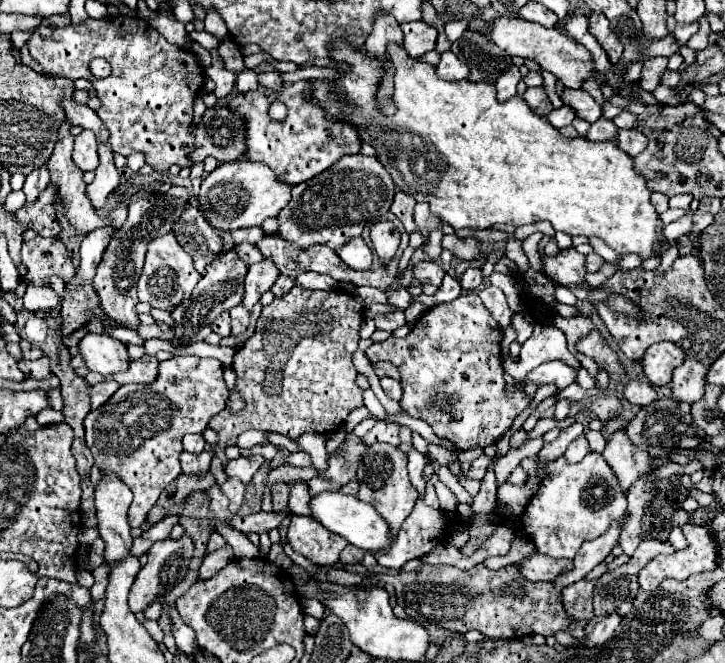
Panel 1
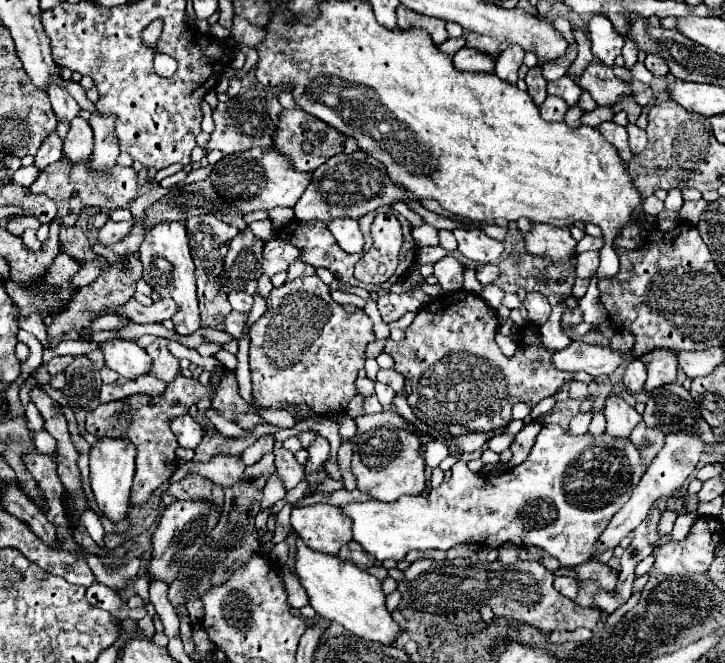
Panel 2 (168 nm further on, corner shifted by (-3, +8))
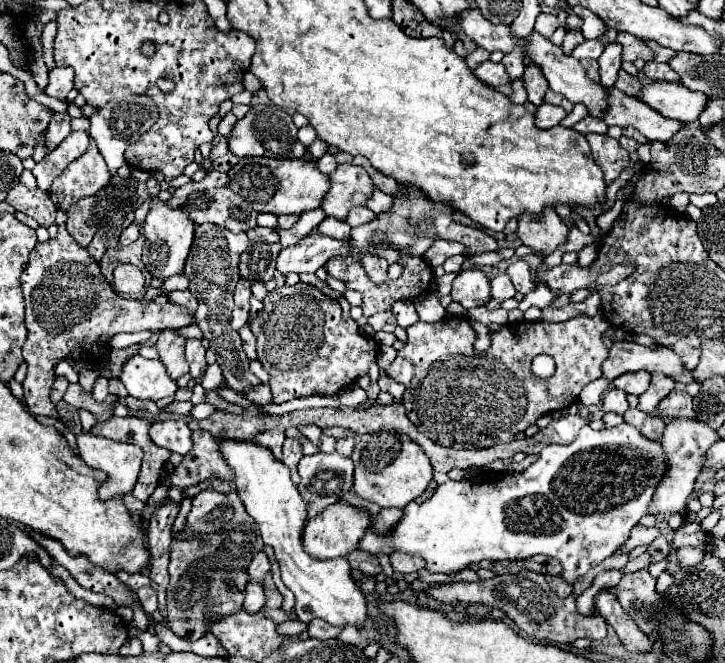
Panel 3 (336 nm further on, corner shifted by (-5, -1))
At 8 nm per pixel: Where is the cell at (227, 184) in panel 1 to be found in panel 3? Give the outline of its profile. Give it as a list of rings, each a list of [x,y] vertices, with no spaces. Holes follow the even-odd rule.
[[[243,158],[229,172],[229,190],[243,196],[253,210],[279,214],[303,214],[319,208],[323,192],[327,192],[327,176],[319,172],[315,162],[277,160],[277,158]]]

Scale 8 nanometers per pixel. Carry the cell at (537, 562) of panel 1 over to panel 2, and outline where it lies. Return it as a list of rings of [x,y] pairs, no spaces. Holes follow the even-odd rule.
[[[597,559],[587,561],[579,567],[573,567],[573,569],[557,569],[553,575],[555,577],[557,575],[573,575],[577,579],[591,579],[605,591],[615,591],[615,587],[617,587],[617,571]]]

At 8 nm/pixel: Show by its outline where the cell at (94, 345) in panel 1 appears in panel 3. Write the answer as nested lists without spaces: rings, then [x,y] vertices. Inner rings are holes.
[[[139,354],[123,364],[119,380],[127,388],[129,396],[153,402],[169,398],[177,390],[177,382],[167,376],[159,360],[147,360]]]

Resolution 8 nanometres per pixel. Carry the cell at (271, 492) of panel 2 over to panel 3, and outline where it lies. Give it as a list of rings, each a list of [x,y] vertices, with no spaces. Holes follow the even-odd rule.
[[[221,440],[219,450],[223,452],[227,464],[235,472],[235,486],[247,514],[259,524],[261,538],[265,544],[273,546],[275,558],[281,564],[281,578],[285,586],[295,594],[295,610],[303,622],[321,618],[333,626],[345,628],[365,628],[367,616],[367,596],[363,594],[359,582],[351,576],[351,566],[345,558],[315,560],[301,546],[301,528],[307,520],[305,502],[297,486],[289,478],[287,466],[275,460],[267,448],[249,442]]]

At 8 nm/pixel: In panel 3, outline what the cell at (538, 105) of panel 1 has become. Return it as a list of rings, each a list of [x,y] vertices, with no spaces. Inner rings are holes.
[[[529,64],[525,68],[525,74],[523,74],[523,82],[525,82],[525,90],[527,90],[527,100],[533,104],[533,106],[541,106],[543,104],[543,96],[547,92],[547,80],[543,76],[543,72]]]

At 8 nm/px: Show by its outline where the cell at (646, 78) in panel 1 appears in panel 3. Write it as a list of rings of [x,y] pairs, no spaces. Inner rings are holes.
[[[651,60],[651,62],[647,62],[645,64],[645,76],[649,78],[649,80],[663,80],[663,82],[677,82],[677,74],[667,66],[667,64],[661,64],[661,62],[655,62],[655,60]]]

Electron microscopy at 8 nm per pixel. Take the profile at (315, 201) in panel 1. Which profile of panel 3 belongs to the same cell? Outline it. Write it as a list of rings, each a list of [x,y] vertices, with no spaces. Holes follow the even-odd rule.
[[[339,164],[329,176],[331,188],[321,200],[321,210],[325,216],[333,216],[337,220],[345,220],[349,210],[355,206],[367,206],[367,200],[373,196],[377,186],[363,166],[355,164]]]

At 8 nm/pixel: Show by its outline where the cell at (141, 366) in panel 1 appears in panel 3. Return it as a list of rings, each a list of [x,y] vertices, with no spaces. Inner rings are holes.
[[[163,330],[155,344],[155,348],[159,352],[159,360],[163,362],[163,366],[167,368],[167,374],[173,380],[177,380],[179,376],[189,372],[189,366],[187,366],[185,354],[183,354],[183,342],[185,342],[185,338],[177,336],[173,330]]]

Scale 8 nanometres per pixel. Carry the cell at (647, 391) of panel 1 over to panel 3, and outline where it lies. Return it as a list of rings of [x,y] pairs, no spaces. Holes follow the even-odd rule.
[[[639,370],[639,372],[631,372],[631,374],[621,374],[619,378],[613,380],[613,384],[615,384],[615,388],[625,390],[627,394],[641,396],[649,386],[649,378],[651,378],[649,372]]]

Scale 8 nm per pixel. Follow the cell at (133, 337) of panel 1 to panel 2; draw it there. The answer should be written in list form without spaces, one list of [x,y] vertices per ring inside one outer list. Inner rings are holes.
[[[231,311],[227,321],[225,321],[225,331],[233,337],[233,339],[241,339],[245,335],[245,323],[247,323],[247,317],[245,313],[237,313],[237,311]]]

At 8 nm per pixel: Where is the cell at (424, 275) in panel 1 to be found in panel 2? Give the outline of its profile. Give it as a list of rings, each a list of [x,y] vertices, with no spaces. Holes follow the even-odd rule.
[[[451,255],[435,263],[435,277],[439,279],[445,293],[457,293],[463,289],[463,273],[465,265]]]

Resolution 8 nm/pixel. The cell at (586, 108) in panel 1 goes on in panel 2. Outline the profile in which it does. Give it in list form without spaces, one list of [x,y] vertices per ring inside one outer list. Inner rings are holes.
[[[565,75],[565,77],[561,77],[561,79],[557,79],[557,81],[551,81],[551,83],[547,85],[547,95],[559,95],[559,97],[565,99],[567,105],[575,105],[575,103],[579,101],[581,87],[579,87],[573,79],[569,79],[569,77]]]

